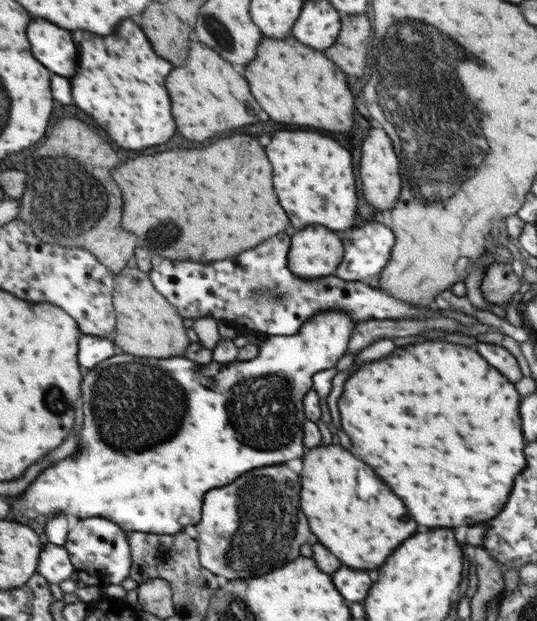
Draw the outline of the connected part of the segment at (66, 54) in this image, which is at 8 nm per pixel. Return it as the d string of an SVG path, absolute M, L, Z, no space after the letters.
M36 20L30 24L30 42L34 44L34 56L56 74L74 76L78 70L78 48L72 32L58 28L48 20Z

